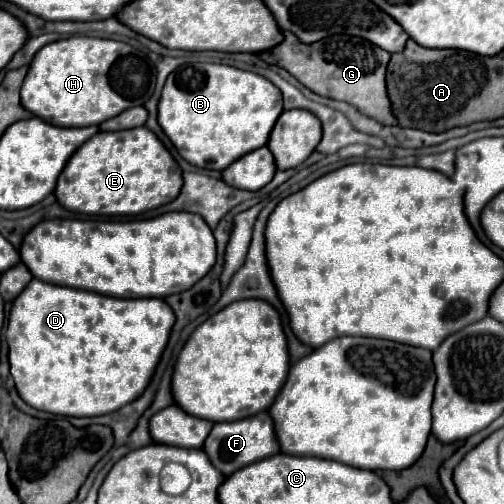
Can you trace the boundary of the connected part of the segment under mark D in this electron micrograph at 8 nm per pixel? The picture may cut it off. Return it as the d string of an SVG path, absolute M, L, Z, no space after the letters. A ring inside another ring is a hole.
M33 278L13 302L7 322L9 364L19 396L33 408L59 416L103 416L137 400L149 386L175 324L163 298L113 298Z

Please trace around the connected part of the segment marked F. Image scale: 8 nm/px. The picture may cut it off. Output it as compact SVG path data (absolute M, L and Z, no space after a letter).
M259 412L235 422L219 422L207 436L207 456L211 464L225 476L231 476L237 470L279 452L281 448L277 444L277 436L273 436L273 420L269 420L269 412Z

